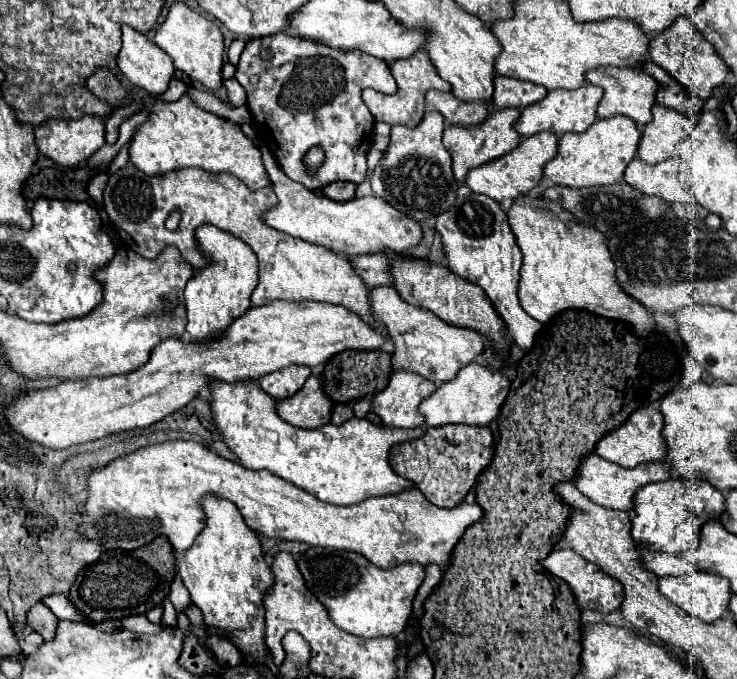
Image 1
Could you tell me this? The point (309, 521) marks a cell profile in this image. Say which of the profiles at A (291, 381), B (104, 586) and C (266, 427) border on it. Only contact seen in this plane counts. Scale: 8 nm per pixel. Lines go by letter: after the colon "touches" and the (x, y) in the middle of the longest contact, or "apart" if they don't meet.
A: apart
B: touches (146, 544)
C: touches (315, 495)

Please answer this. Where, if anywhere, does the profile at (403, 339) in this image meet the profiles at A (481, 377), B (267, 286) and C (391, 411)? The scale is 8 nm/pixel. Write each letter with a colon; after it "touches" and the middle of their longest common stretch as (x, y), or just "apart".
A: touches (456, 373)
B: touches (371, 309)
C: touches (420, 375)

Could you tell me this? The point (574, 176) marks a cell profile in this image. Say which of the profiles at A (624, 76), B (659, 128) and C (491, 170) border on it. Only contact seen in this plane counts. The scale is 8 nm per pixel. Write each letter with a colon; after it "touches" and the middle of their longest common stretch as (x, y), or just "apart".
A: touches (622, 115)
B: touches (639, 141)
C: touches (552, 158)

